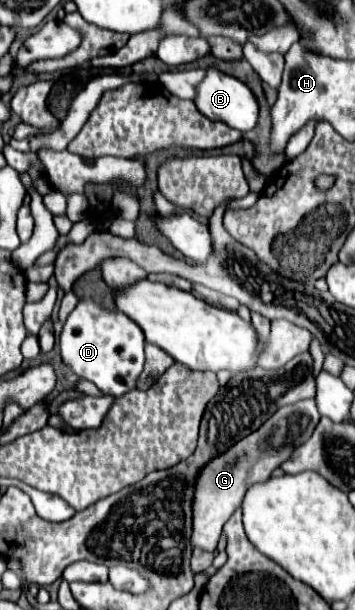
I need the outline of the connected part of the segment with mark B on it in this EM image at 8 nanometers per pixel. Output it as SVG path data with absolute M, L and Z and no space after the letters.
M211 66L205 72L203 82L199 82L199 86L195 88L197 96L195 96L195 106L199 112L203 112L209 120L217 120L217 122L225 122L231 128L237 128L241 132L249 132L257 126L257 114L259 114L259 106L257 100L253 96L253 92L249 90L247 84L243 84L241 80L237 80L235 76L229 76L225 72L221 72L219 68Z

